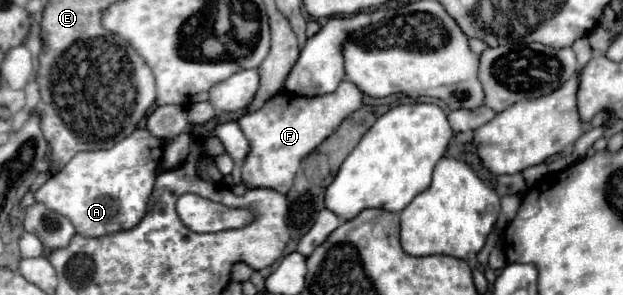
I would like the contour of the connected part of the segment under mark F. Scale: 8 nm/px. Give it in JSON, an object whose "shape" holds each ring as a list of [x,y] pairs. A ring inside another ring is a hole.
{"shape":[[[350,80],[340,82],[338,90],[322,96],[292,96],[284,106],[276,100],[268,100],[262,110],[246,114],[238,120],[242,132],[250,142],[250,152],[242,164],[244,184],[248,188],[262,186],[286,194],[292,180],[300,168],[302,158],[306,158],[314,148],[318,148],[328,136],[332,136],[342,120],[362,106],[362,92]]]}

